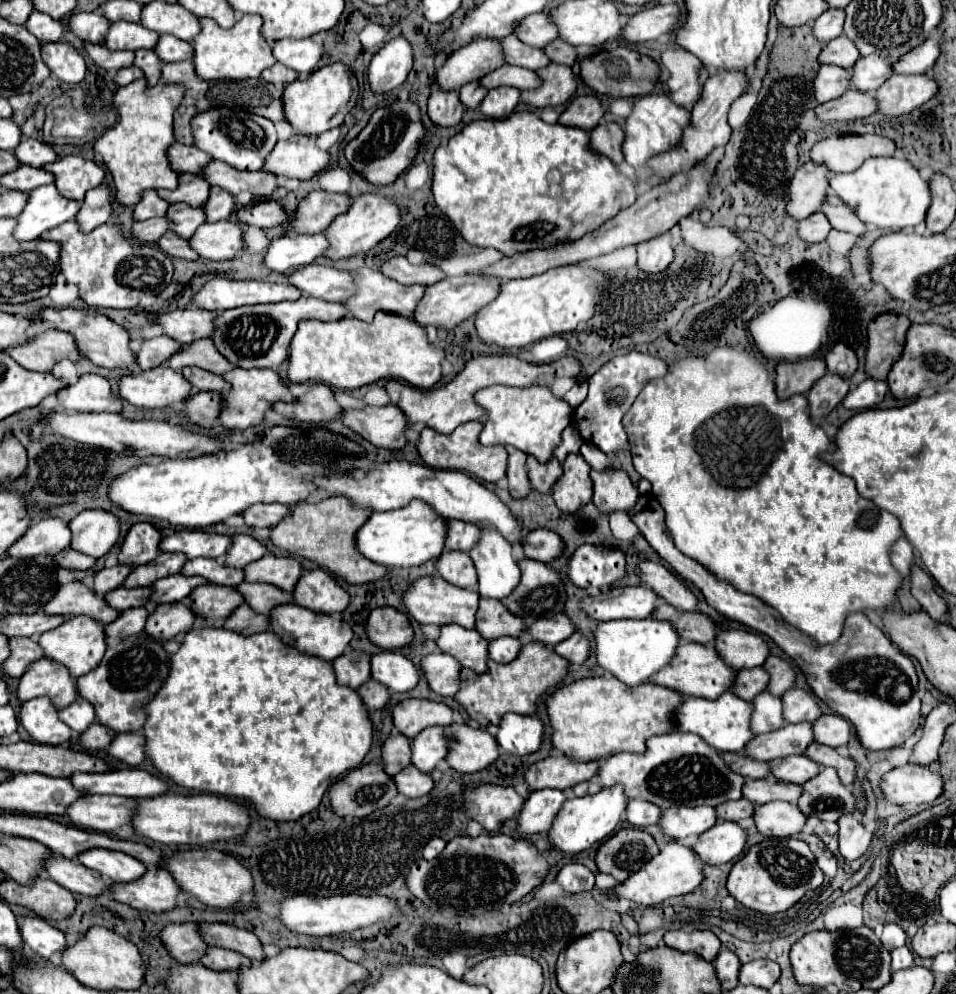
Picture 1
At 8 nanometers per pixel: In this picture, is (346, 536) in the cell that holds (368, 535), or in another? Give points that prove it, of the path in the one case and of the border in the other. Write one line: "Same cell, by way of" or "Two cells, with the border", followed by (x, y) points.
Two cells, with the border (373, 512), (368, 522), (362, 525), (362, 528), (356, 535), (356, 547), (370, 561), (390, 569)

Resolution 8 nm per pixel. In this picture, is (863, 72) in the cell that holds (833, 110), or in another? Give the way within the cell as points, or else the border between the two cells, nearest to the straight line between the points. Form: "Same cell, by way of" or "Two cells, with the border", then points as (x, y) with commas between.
Two cells, with the border (851, 86), (854, 86), (856, 89), (859, 89), (860, 91), (867, 91), (868, 93), (874, 94)

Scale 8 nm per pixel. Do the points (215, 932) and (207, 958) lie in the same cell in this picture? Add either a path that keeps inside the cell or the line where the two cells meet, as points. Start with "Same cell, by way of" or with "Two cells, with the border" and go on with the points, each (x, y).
Two cells, with the border (207, 946), (223, 947), (224, 949), (229, 949), (230, 951), (241, 953), (242, 955), (248, 957), (248, 959), (251, 959), (251, 962)

